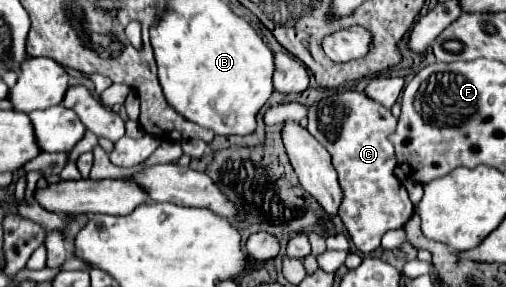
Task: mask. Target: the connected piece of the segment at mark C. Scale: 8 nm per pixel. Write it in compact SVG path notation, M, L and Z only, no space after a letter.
M341 90L341 92L335 92L327 98L321 98L315 104L311 104L309 112L307 112L307 120L309 120L307 130L331 154L333 166L339 174L339 184L345 192L343 204L339 206L339 216L341 216L341 220L343 220L343 224L345 224L345 228L351 236L351 242L353 242L353 246L359 254L369 254L369 252L373 252L375 248L381 246L381 238L383 238L385 232L403 228L405 222L413 216L413 204L407 196L407 190L393 174L397 162L395 162L393 144L389 142L389 134L395 130L397 118L391 114L389 108L371 100L365 92Z

